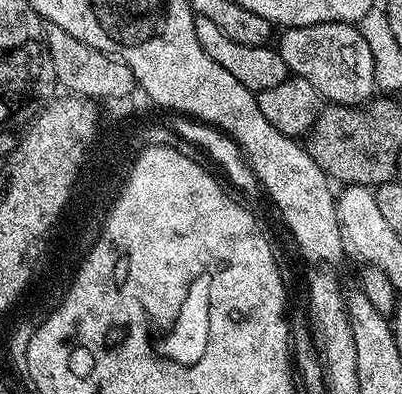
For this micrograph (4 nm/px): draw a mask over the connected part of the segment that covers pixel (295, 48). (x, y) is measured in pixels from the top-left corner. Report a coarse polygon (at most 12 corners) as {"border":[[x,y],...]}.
{"border":[[352,22],[284,28],[281,59],[332,105],[376,96],[375,60]]}

